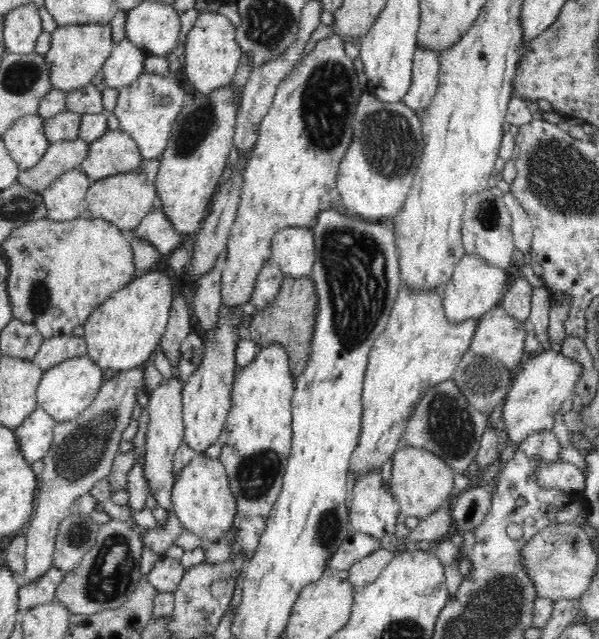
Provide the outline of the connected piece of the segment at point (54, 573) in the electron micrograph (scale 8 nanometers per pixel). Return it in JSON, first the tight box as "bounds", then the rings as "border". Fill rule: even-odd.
{"bounds":[18,567,64,615],"border":[[[52,567],[38,580],[34,580],[30,584],[20,584],[20,590],[18,590],[20,615],[31,608],[54,601],[54,592],[56,592],[60,580],[64,578],[64,574],[64,571]]]}

